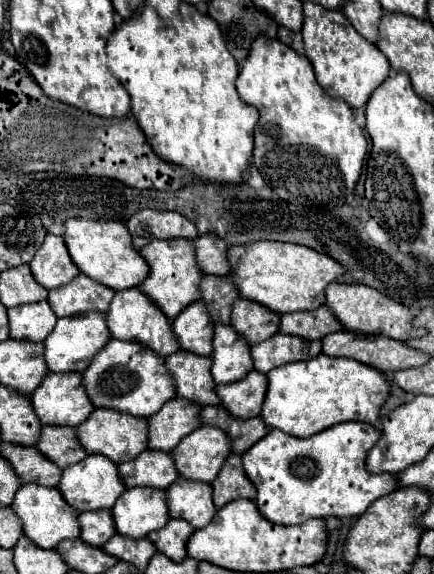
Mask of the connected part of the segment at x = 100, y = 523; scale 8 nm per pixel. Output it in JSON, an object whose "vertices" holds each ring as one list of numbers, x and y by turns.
{"vertices":[[94,510,78,514,80,538,90,546,104,546,114,536,114,522,110,522,110,510]]}

